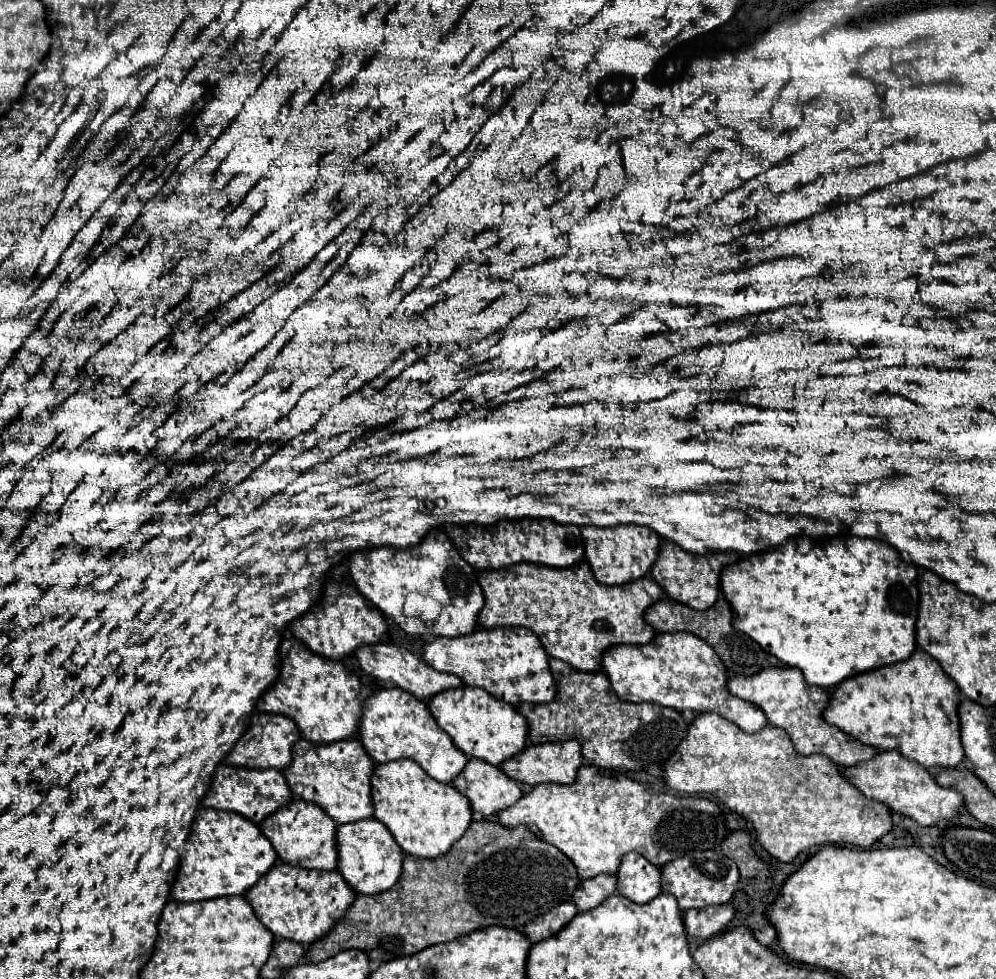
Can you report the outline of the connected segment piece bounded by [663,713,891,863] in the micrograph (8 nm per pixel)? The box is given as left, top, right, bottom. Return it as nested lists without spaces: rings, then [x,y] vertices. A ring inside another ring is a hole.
[[[699,713],[691,721],[685,739],[663,765],[663,781],[683,795],[713,795],[731,811],[751,819],[757,843],[771,857],[783,859],[785,863],[793,861],[799,851],[813,851],[823,845],[855,845],[869,849],[881,835],[891,831],[891,811],[885,805],[867,799],[857,787],[847,783],[837,771],[837,765],[825,755],[799,755],[783,729],[763,727],[749,735],[717,713]]]

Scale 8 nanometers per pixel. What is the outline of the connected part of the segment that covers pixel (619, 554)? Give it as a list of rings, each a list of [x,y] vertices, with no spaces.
[[[581,527],[581,537],[585,543],[585,561],[593,569],[595,579],[603,585],[621,585],[645,577],[649,573],[649,563],[653,563],[653,559],[657,557],[659,535],[649,527]]]

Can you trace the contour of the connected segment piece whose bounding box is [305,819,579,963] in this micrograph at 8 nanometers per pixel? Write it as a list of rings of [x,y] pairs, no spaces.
[[[495,819],[477,821],[469,825],[463,837],[457,839],[443,857],[417,859],[405,855],[399,883],[395,883],[391,889],[377,895],[355,895],[353,905],[337,921],[337,925],[325,937],[309,945],[305,959],[319,963],[337,955],[339,951],[359,949],[365,951],[373,963],[385,963],[395,957],[413,955],[437,943],[447,943],[481,927],[501,925],[509,929],[521,929],[529,919],[543,915],[557,903],[571,901],[577,885],[579,875],[571,859],[567,859],[557,847],[539,841],[531,831],[527,831],[525,825],[507,829]]]

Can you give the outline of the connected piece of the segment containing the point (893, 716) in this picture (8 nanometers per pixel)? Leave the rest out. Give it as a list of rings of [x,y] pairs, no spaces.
[[[917,649],[905,661],[871,669],[867,673],[859,673],[839,683],[831,693],[831,699],[827,703],[829,707],[825,707],[823,711],[823,719],[865,745],[877,749],[897,749],[901,751],[901,755],[905,755],[911,761],[917,761],[923,767],[941,767],[941,769],[957,767],[965,755],[963,745],[959,741],[959,717],[957,717],[961,697],[955,687],[957,685],[943,673],[941,665],[937,665],[937,661],[929,653]]]

